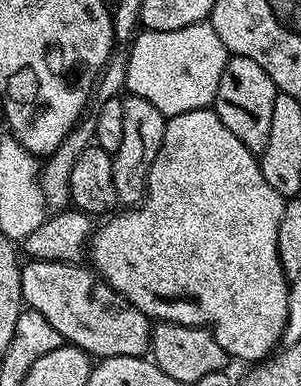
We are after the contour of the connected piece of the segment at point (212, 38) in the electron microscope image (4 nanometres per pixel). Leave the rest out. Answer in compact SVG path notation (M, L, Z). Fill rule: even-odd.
M199 21L178 31L137 32L128 50L128 70L124 80L127 92L154 103L164 118L186 111L209 108L216 100L218 79L229 59L229 51L218 39L218 31L208 21Z

